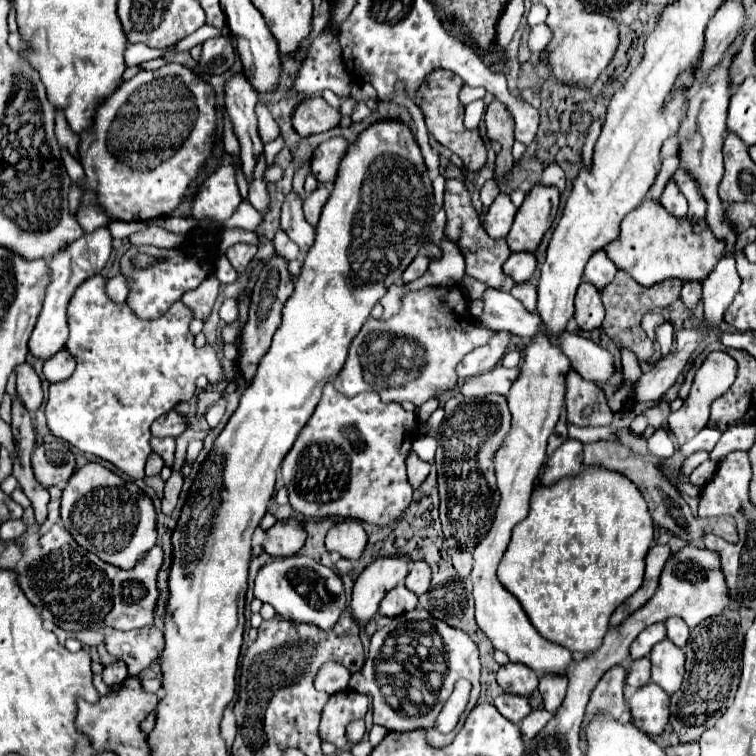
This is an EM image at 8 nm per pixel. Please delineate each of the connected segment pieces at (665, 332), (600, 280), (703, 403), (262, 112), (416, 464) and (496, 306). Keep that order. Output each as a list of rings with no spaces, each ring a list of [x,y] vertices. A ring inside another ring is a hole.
[[[665,322],[656,329],[657,343],[662,357],[667,356],[672,349],[674,330],[669,322]]]
[[[598,250],[598,254],[594,254],[594,258],[590,258],[590,262],[586,264],[584,276],[596,288],[604,288],[614,278],[616,270],[618,268],[614,268],[612,262],[606,258],[606,252],[604,250]]]
[[[710,352],[708,358],[704,360],[704,364],[700,366],[700,370],[694,376],[694,384],[692,384],[692,390],[690,390],[688,398],[684,400],[684,406],[668,416],[668,428],[674,432],[678,444],[684,444],[684,442],[692,440],[702,428],[706,428],[712,400],[716,400],[718,396],[726,393],[732,386],[734,378],[736,378],[734,358],[730,358],[726,352]]]
[[[258,104],[258,106],[256,106],[256,114],[258,114],[260,138],[262,138],[262,142],[264,142],[264,144],[266,144],[266,142],[272,142],[272,140],[274,140],[274,138],[278,138],[278,136],[282,136],[282,132],[280,132],[278,124],[272,120],[270,112],[268,112],[262,104]]]
[[[410,452],[410,456],[406,458],[406,466],[408,466],[408,482],[412,488],[418,488],[432,470],[432,466],[422,462],[414,452]]]
[[[488,288],[480,326],[486,326],[494,332],[506,330],[518,338],[534,338],[534,334],[542,330],[542,318],[538,318],[536,312],[528,312],[512,294]]]

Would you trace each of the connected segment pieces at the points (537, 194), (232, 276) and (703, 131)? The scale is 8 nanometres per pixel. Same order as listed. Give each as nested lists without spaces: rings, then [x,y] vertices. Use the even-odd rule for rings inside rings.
[[[534,186],[516,212],[514,224],[506,236],[512,252],[534,252],[558,210],[560,192],[554,186]]]
[[[225,255],[219,258],[216,264],[215,274],[223,284],[233,283],[238,278],[238,273],[234,270]]]
[[[730,50],[724,60],[720,62],[720,68],[716,72],[712,72],[704,84],[690,94],[690,102],[688,102],[688,114],[678,130],[678,138],[680,138],[680,158],[682,164],[688,168],[690,176],[694,176],[700,184],[702,196],[708,202],[708,210],[706,210],[706,222],[712,228],[712,232],[726,240],[728,244],[728,254],[734,248],[734,240],[736,240],[736,232],[732,230],[730,222],[724,218],[724,204],[718,198],[718,186],[724,174],[724,164],[722,164],[722,142],[724,142],[724,134],[726,134],[726,110],[728,110],[728,100],[730,100],[730,78],[728,78],[728,66],[732,60],[734,50]]]

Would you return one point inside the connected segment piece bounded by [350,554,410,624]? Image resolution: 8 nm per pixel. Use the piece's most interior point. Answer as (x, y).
(383, 574)

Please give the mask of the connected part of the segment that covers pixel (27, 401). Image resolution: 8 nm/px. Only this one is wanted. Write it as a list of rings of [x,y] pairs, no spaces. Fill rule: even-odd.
[[[26,362],[22,366],[16,366],[14,372],[16,372],[16,380],[18,380],[16,390],[18,390],[18,396],[24,402],[26,410],[30,410],[30,412],[38,410],[38,406],[42,404],[42,388],[40,388],[38,374]]]

